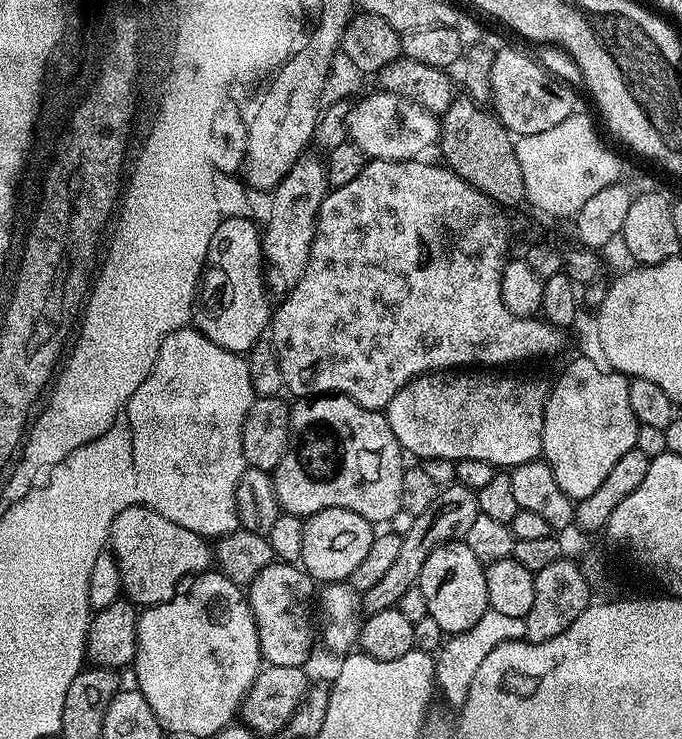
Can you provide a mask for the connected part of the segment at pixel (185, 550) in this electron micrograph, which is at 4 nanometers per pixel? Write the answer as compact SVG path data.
M139 503L130 505L114 518L110 555L116 559L120 571L123 595L137 606L171 600L185 581L209 571L214 564L213 545L205 537L186 530L186 526L177 526L170 518L162 518L162 514Z

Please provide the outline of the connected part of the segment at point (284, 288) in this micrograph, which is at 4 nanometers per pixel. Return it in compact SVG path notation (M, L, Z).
M305 153L296 160L286 178L273 189L268 222L261 235L265 261L265 285L278 296L292 292L305 272L310 246L316 233L317 214L327 196L330 185L325 163L313 153Z

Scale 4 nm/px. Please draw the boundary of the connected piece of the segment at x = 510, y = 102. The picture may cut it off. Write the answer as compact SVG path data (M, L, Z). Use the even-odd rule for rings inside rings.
M504 48L500 53L497 51L492 58L490 104L496 107L494 109L496 119L516 138L529 136L530 134L542 134L542 130L550 130L554 126L558 126L558 122L566 122L566 118L572 115L574 111L574 105L572 105L573 89L568 84L549 75L543 65L533 59L533 57L532 60L526 53L515 52L512 48Z

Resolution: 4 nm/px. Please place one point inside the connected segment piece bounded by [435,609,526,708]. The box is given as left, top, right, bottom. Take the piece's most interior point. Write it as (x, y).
(457, 661)

